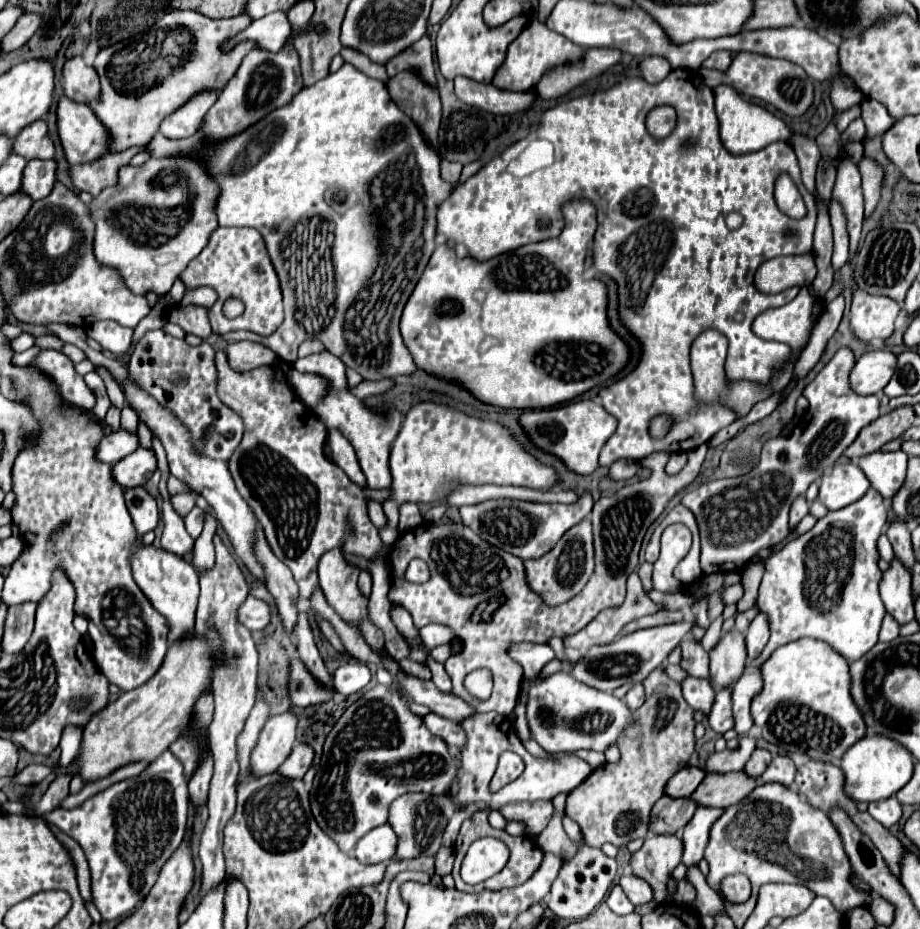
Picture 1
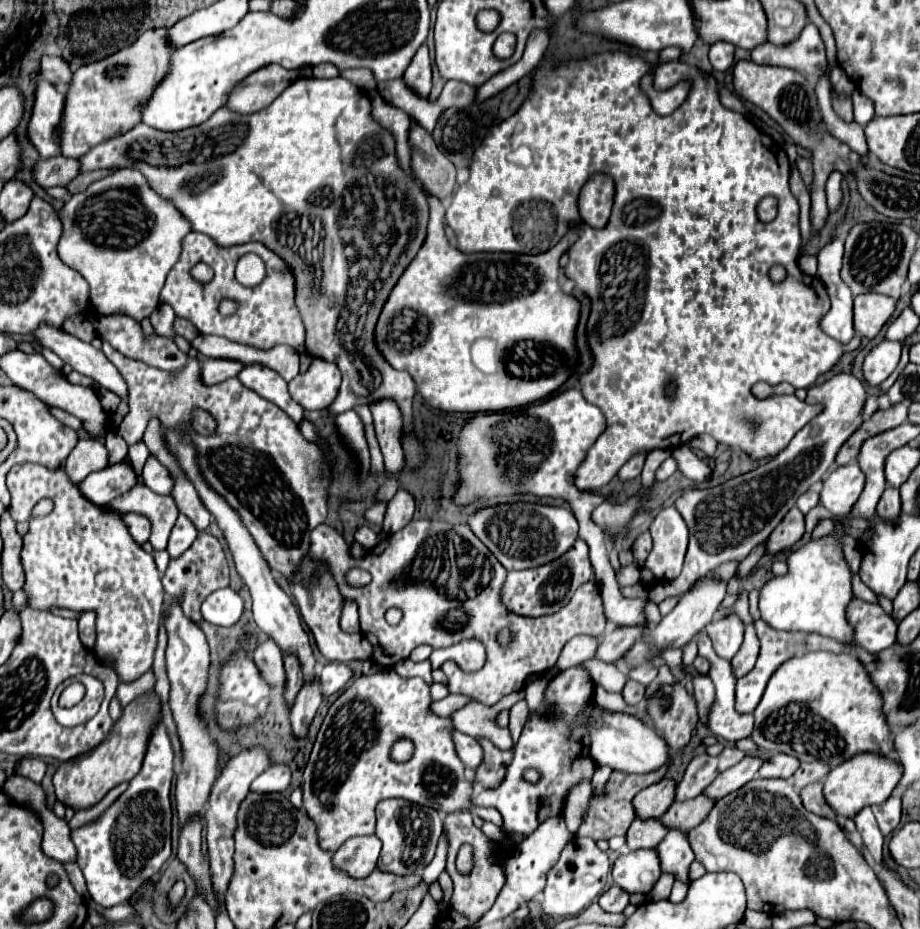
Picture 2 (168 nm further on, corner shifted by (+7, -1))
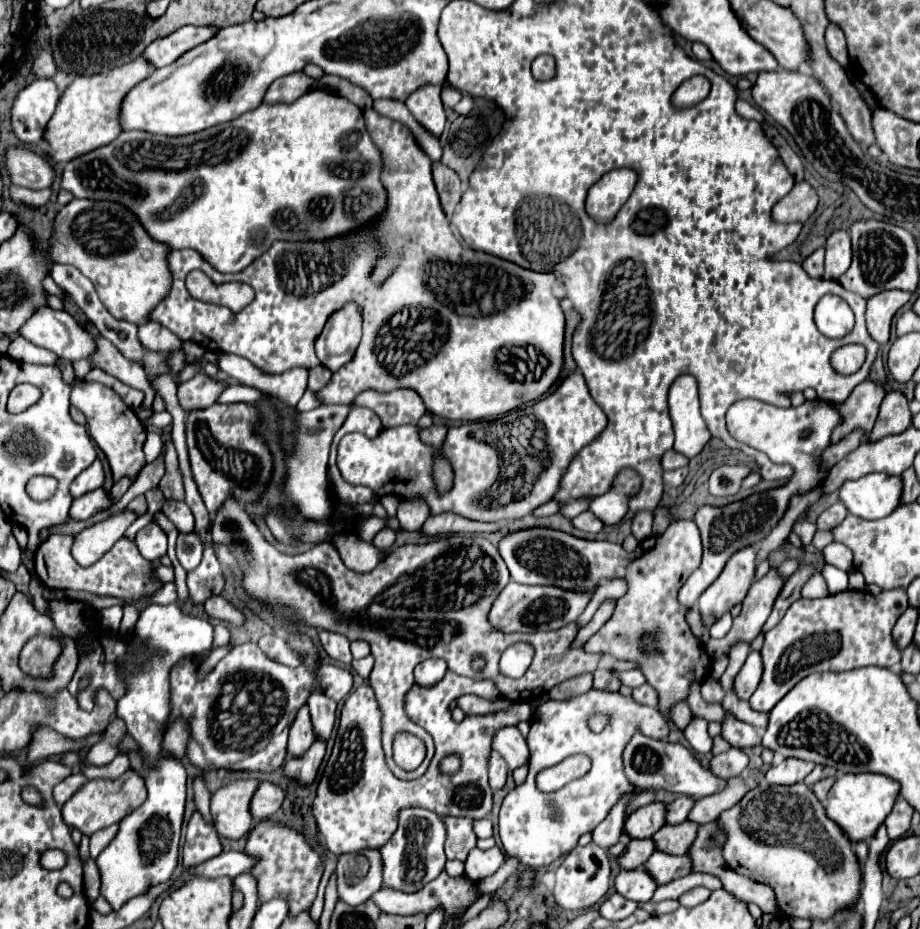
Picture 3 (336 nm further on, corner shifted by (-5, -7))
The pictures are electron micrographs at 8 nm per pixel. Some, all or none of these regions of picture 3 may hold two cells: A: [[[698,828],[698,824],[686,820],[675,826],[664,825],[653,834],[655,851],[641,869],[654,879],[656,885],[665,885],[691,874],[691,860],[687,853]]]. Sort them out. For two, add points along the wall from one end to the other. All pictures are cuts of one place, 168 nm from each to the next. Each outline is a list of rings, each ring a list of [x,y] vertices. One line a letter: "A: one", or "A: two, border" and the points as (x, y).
A: two, border (655, 851), (664, 851), (673, 855), (686, 854)

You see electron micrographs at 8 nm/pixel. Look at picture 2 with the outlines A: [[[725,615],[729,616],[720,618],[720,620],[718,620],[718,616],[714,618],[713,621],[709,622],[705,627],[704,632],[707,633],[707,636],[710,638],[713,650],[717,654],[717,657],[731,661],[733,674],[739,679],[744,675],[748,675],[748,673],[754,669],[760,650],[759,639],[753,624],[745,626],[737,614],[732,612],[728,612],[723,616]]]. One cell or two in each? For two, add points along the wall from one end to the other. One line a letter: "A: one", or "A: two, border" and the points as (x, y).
A: two, border (745, 626), (741, 643), (731, 661)

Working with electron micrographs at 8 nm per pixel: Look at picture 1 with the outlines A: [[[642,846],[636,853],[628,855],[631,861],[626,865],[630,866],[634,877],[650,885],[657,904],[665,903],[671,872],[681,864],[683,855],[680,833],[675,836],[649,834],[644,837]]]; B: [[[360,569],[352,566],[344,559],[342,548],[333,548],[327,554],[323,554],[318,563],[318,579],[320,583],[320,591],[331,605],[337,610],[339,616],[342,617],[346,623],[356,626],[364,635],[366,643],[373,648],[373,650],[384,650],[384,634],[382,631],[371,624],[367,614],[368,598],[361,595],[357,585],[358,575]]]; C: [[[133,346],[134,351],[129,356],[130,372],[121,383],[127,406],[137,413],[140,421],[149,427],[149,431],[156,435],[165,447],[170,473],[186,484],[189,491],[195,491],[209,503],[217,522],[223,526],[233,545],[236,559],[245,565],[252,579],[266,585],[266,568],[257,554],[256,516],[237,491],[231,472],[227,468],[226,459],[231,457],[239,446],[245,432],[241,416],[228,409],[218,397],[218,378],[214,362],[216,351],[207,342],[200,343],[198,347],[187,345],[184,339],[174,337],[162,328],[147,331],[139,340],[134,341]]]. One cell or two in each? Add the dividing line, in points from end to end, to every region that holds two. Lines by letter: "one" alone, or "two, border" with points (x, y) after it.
A: one
B: one
C: two, border (128, 376), (181, 421), (189, 430), (191, 443), (196, 448), (207, 456), (225, 461)

